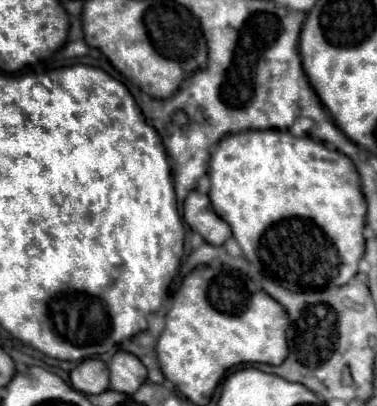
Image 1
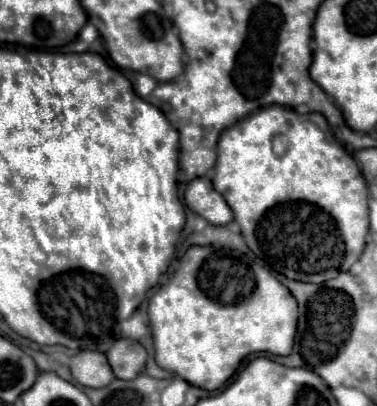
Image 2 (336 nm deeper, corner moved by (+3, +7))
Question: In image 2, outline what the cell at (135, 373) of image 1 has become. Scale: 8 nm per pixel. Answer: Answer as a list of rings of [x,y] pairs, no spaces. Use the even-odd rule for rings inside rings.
[[[116,339],[106,357],[118,379],[134,379],[146,363],[146,349],[134,339]]]

